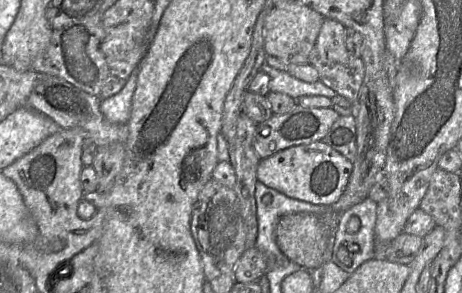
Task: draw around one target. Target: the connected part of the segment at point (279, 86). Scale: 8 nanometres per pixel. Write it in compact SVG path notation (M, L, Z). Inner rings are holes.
M266 64L260 70L270 76L269 92L286 94L295 100L302 96L325 96L331 99L336 95L334 90L324 85L320 80L307 83Z

